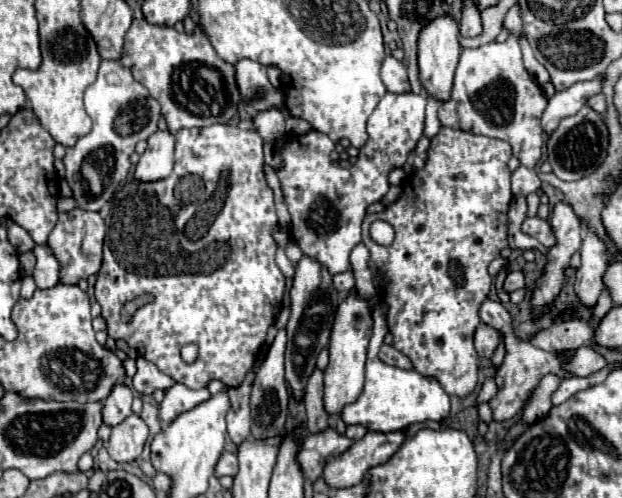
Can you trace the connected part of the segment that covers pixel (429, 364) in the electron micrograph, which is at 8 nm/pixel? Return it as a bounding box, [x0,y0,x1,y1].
[363,128,513,396]

